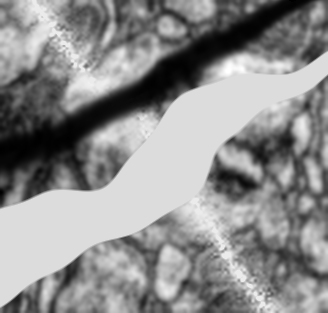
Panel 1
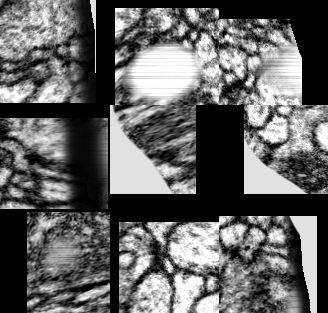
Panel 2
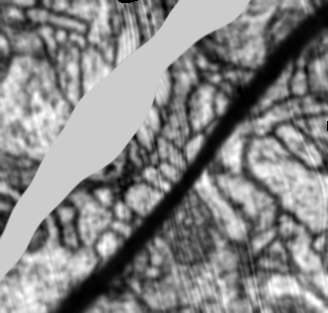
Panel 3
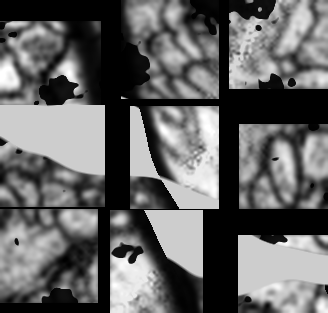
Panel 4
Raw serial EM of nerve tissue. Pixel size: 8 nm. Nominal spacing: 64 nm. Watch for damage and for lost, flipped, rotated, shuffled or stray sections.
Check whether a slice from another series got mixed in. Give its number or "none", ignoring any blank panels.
1

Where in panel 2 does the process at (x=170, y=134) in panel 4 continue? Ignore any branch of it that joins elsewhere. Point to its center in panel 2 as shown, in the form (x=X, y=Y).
(x=187, y=286)

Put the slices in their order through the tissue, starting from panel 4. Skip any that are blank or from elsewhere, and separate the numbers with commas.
4, 3, 2

